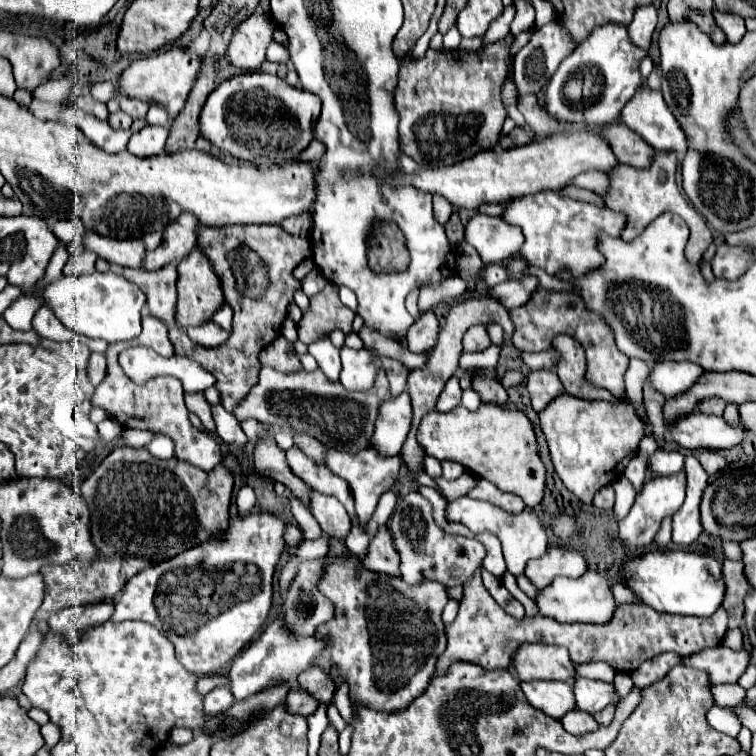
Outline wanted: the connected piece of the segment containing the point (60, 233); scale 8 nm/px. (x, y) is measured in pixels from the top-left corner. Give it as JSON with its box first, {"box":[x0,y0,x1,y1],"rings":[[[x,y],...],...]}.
{"box":[54,220,84,244],"rings":[[[64,220],[56,222],[54,234],[62,242],[74,242],[74,244],[84,244],[84,226],[80,220]]]}

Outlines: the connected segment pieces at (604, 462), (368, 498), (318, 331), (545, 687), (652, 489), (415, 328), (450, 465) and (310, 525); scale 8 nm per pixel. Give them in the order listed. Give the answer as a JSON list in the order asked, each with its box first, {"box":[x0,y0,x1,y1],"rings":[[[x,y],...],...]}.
[{"box":[540,394,644,504],"rings":[[[562,394],[562,398],[556,398],[542,410],[540,414],[540,428],[548,440],[548,448],[552,454],[552,462],[556,468],[556,474],[562,478],[564,486],[584,504],[592,504],[594,494],[606,486],[618,480],[624,474],[626,462],[636,456],[638,444],[644,436],[644,426],[640,418],[636,416],[632,404],[610,404],[610,402],[586,402],[580,398],[574,398],[570,394]]]},{"box":[326,448,402,530],"rings":[[[372,448],[358,452],[354,458],[350,454],[328,450],[328,454],[326,454],[326,466],[336,476],[344,478],[350,484],[350,490],[352,490],[354,502],[356,502],[356,514],[358,514],[358,520],[360,520],[360,528],[364,530],[364,524],[372,516],[372,512],[374,512],[376,504],[378,504],[378,498],[384,492],[392,490],[398,474],[400,474],[402,458],[400,458],[400,454],[396,454],[396,456],[382,456],[378,450],[372,450]]]},{"box":[298,282,354,344],"rings":[[[328,282],[318,296],[310,298],[310,310],[298,322],[298,334],[304,344],[312,344],[336,328],[350,334],[352,320],[354,312],[340,302],[338,286]]]},{"box":[520,682,574,718],"rings":[[[520,682],[526,700],[552,718],[562,718],[566,712],[574,710],[572,684],[566,682]]]},{"box":[620,472,686,550],"rings":[[[684,472],[674,474],[670,478],[652,478],[642,486],[642,490],[636,496],[636,502],[632,504],[626,518],[620,520],[620,538],[624,542],[626,550],[636,550],[646,544],[650,544],[666,516],[674,516],[682,502],[684,502],[684,488],[686,488],[686,476]]]},{"box":[406,310,440,352],"rings":[[[426,310],[408,330],[406,334],[406,342],[408,348],[412,352],[426,352],[436,344],[436,336],[440,330],[440,322],[438,316],[434,314],[434,310]]]},{"box":[442,460,462,480],"rings":[[[450,460],[442,462],[442,476],[446,480],[456,480],[460,474],[462,474],[462,464],[456,464],[456,462],[450,462]]]},{"box":[288,496,322,540],"rings":[[[290,496],[288,500],[290,500],[292,514],[294,514],[296,522],[300,524],[300,528],[302,528],[302,532],[304,532],[304,538],[306,538],[306,540],[318,538],[318,536],[322,534],[322,530],[320,530],[318,522],[314,520],[314,516],[310,514],[310,510],[308,510],[306,506],[302,506],[302,500],[298,500],[296,496]]]}]

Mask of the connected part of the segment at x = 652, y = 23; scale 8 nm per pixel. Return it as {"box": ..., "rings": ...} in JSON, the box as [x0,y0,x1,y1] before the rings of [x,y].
{"box":[628,6,656,50],"rings":[[[642,6],[636,10],[634,20],[628,26],[628,34],[636,46],[642,46],[644,50],[648,50],[654,28],[656,28],[656,8],[654,6]]]}

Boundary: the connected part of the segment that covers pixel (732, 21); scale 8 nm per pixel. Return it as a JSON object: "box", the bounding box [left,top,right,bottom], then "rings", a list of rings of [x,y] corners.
{"box":[714,8,746,44],"rings":[[[714,8],[714,20],[722,28],[722,32],[726,34],[726,42],[730,42],[730,44],[736,44],[746,34],[744,20],[738,14],[720,12],[720,10]]]}

